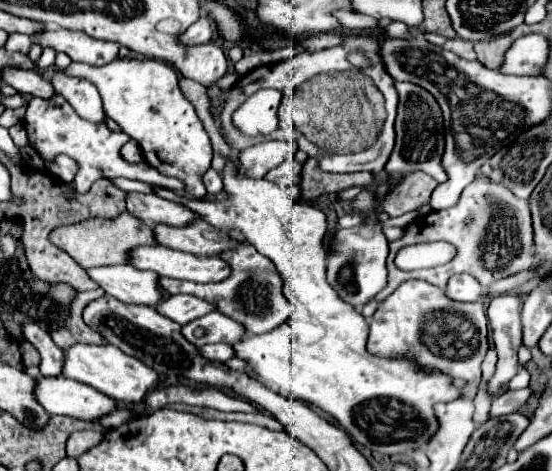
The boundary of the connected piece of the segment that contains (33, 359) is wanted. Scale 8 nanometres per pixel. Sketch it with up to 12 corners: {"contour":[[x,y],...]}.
{"contour":[[22,341],[22,357],[26,367],[38,365],[38,351]]}

